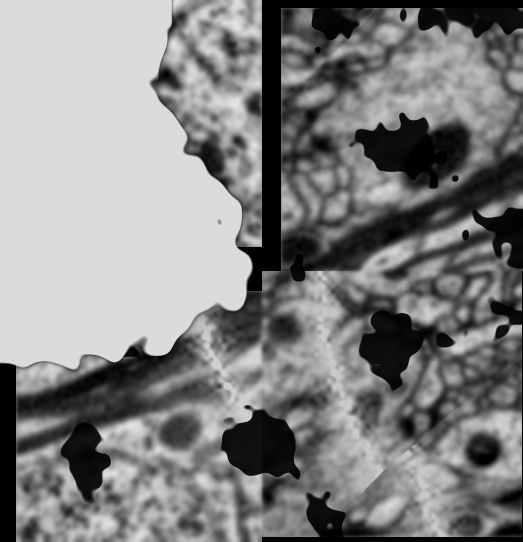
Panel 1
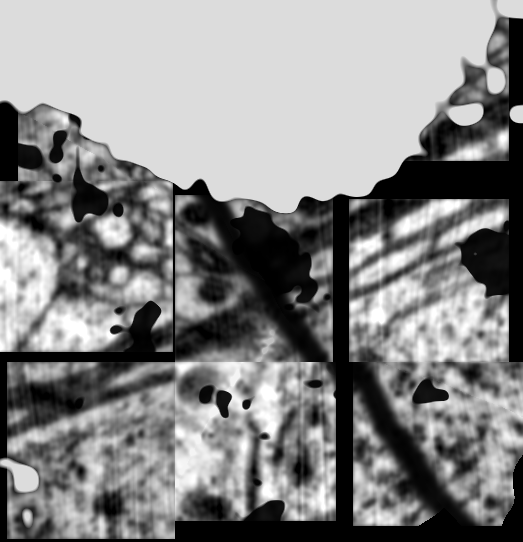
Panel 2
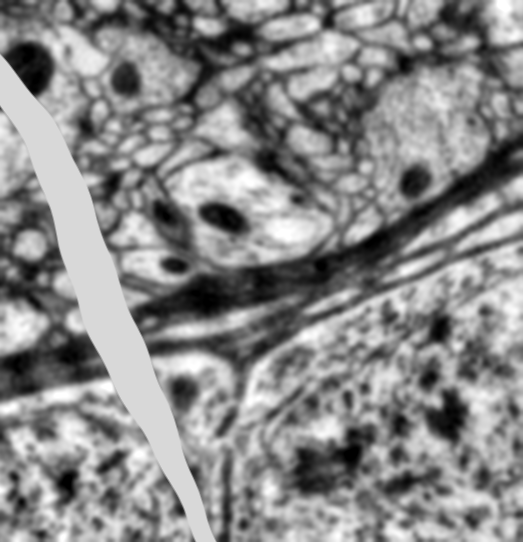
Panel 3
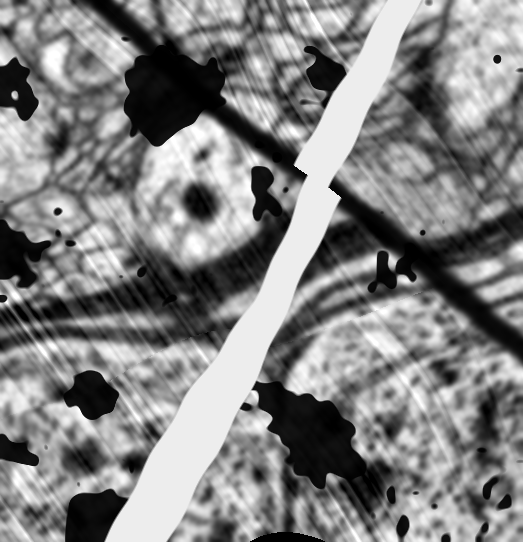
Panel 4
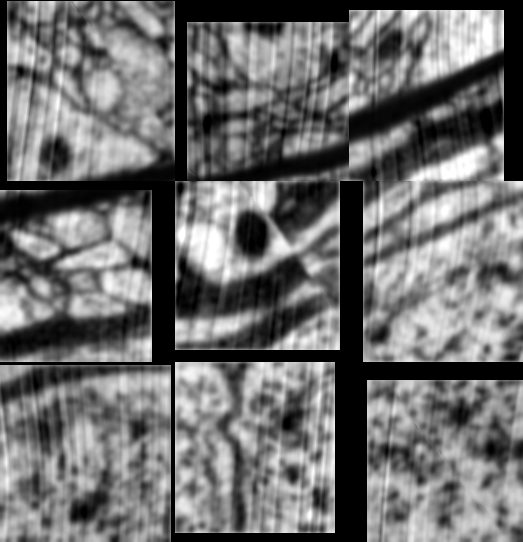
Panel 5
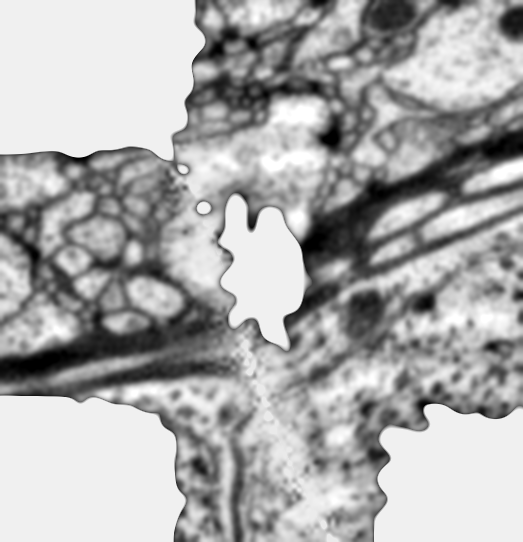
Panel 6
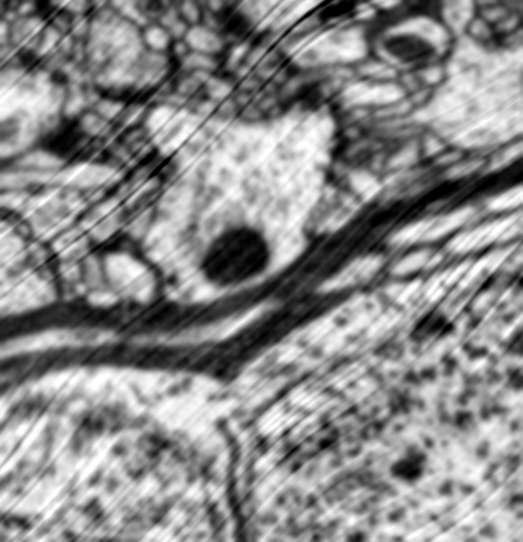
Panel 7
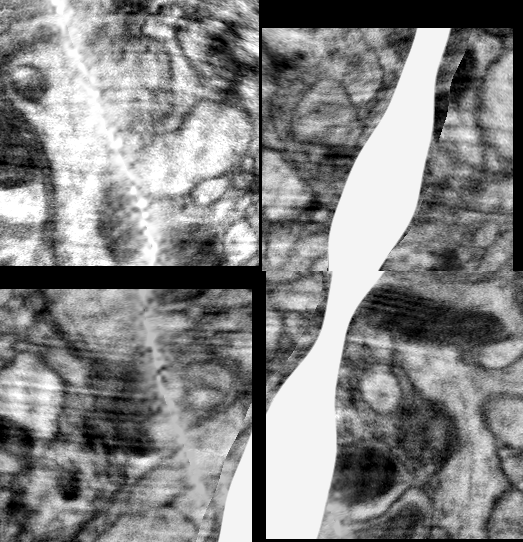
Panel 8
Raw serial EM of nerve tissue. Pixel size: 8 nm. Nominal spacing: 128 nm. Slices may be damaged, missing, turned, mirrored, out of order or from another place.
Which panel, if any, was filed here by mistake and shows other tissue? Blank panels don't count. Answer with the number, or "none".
8

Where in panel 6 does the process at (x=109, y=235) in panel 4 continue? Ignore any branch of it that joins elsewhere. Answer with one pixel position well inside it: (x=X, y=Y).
(x=88, y=287)

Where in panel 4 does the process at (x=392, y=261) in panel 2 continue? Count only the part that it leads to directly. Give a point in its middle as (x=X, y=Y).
(x=512, y=285)

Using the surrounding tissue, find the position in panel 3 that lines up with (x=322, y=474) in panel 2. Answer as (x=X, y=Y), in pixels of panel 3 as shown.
(x=293, y=495)

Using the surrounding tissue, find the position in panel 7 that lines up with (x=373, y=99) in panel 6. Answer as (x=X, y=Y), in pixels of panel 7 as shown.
(x=382, y=123)

